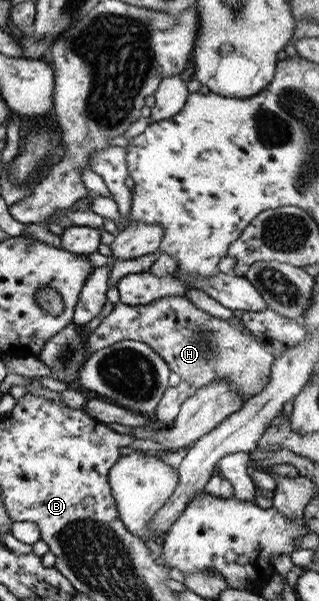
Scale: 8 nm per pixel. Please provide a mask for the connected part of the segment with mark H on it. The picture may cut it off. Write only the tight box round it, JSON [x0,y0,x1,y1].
[86,295,274,401]

